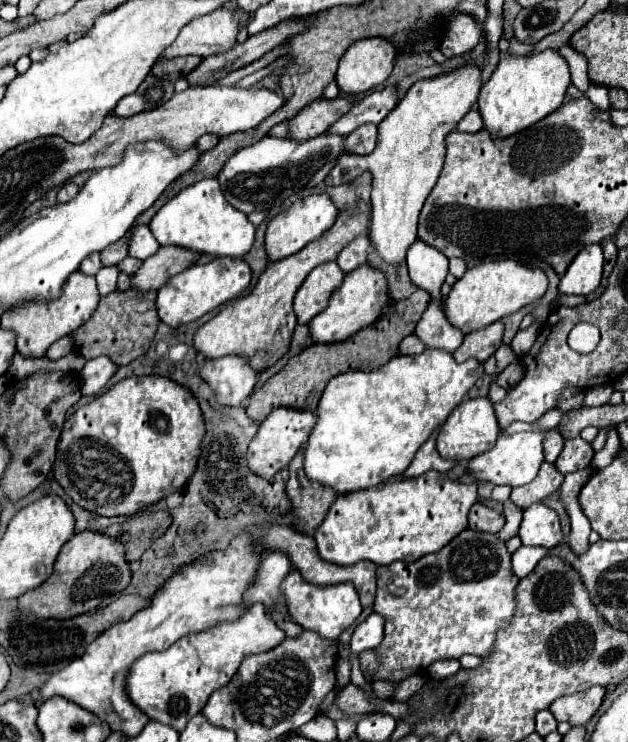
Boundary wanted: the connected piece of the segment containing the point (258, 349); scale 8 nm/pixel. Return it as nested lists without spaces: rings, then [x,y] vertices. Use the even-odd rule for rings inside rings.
[[[362,203],[362,207],[354,207],[354,211],[342,211],[338,215],[338,223],[322,235],[322,239],[316,239],[314,243],[306,245],[302,251],[294,253],[292,257],[272,261],[266,271],[260,275],[256,287],[252,289],[250,295],[238,297],[236,301],[228,303],[216,317],[212,317],[208,323],[204,323],[196,335],[194,335],[194,349],[204,357],[204,359],[220,359],[224,355],[238,355],[248,361],[248,365],[256,371],[262,373],[268,367],[272,367],[278,359],[282,359],[292,341],[292,333],[296,327],[296,315],[292,311],[292,299],[306,279],[306,275],[326,263],[334,261],[342,247],[350,243],[356,235],[368,229],[370,221],[370,207]]]

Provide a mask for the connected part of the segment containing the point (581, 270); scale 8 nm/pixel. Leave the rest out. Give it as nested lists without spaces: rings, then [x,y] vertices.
[[[602,245],[584,247],[578,253],[578,259],[570,263],[570,271],[560,279],[558,291],[562,295],[590,295],[600,287],[604,269],[604,249]]]

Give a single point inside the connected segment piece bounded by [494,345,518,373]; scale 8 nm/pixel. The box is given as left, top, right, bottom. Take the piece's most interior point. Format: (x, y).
(504, 355)

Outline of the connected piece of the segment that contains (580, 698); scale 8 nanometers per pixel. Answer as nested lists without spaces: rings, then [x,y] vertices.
[[[596,685],[590,687],[588,691],[560,697],[550,705],[550,711],[558,721],[568,721],[570,725],[586,725],[592,719],[592,715],[598,711],[604,693],[606,689]]]

